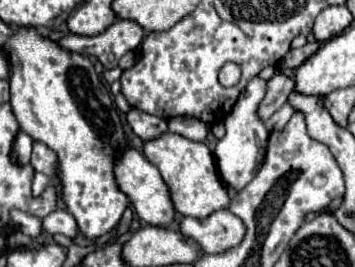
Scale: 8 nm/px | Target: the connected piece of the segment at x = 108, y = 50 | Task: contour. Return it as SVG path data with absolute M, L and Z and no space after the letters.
M117 20L113 22L105 32L97 36L77 36L67 34L59 40L61 48L79 52L85 56L95 56L105 70L117 68L121 56L125 56L131 50L137 50L145 32L143 28L133 20Z

